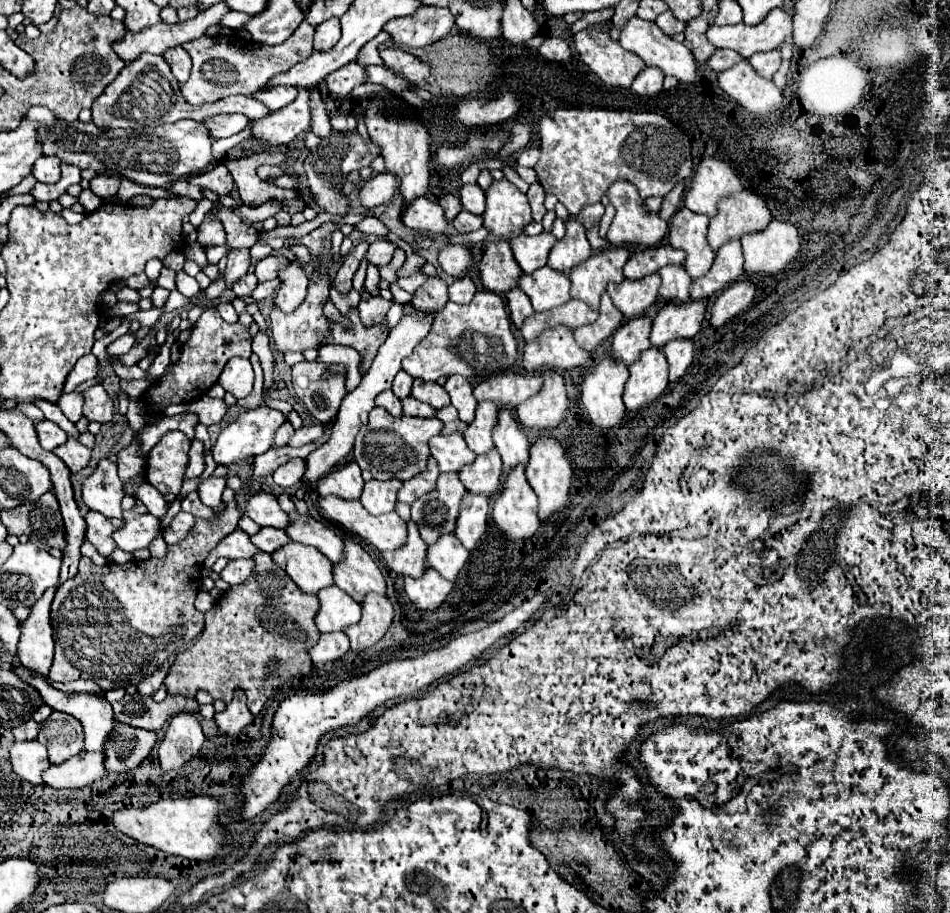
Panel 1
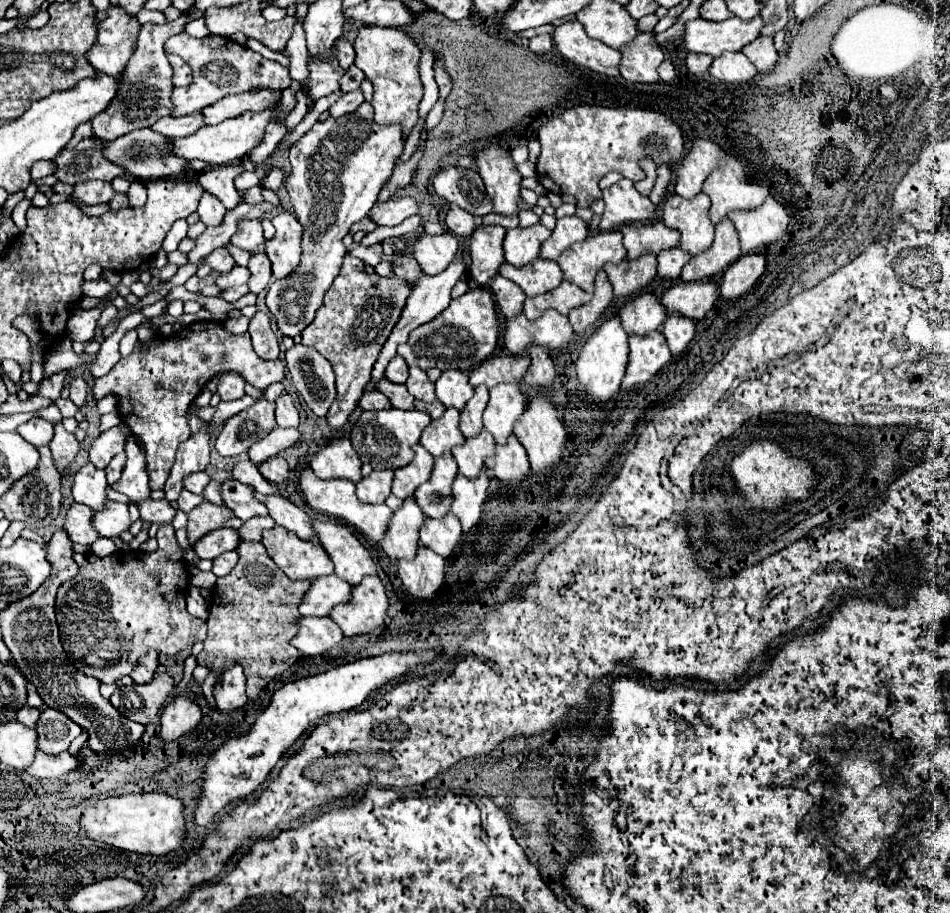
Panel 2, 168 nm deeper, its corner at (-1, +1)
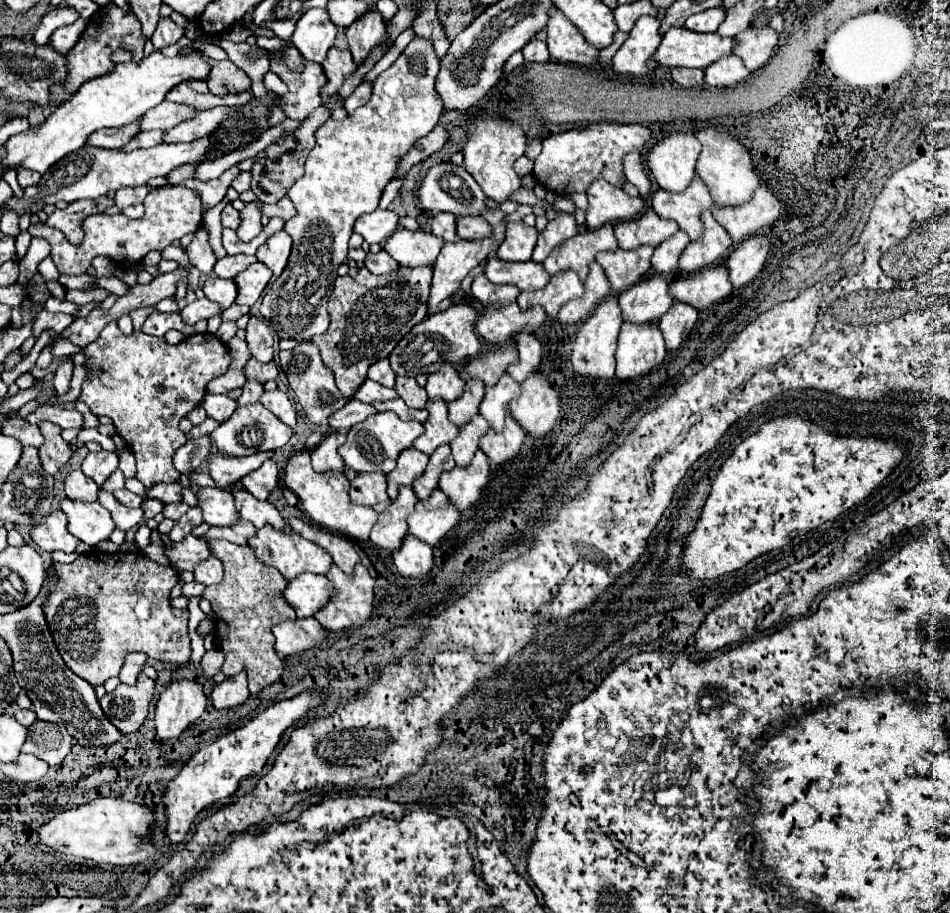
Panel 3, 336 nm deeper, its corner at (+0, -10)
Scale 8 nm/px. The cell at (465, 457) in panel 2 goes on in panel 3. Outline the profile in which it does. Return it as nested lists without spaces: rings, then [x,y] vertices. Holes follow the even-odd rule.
[[[477,415],[465,427],[461,427],[455,443],[451,443],[451,453],[453,453],[453,459],[459,467],[467,467],[467,463],[471,463],[471,459],[479,447],[479,439],[487,431],[489,431],[489,425],[481,415]]]

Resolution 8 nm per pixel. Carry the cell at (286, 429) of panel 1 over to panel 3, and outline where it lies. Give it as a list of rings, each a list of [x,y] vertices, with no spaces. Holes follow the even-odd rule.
[[[275,389],[275,391],[263,393],[261,403],[263,403],[269,411],[273,411],[273,415],[277,415],[283,423],[287,423],[291,429],[295,429],[295,419],[297,419],[297,415],[295,415],[293,405],[289,403],[289,399],[287,399],[287,395],[285,395],[283,391]]]

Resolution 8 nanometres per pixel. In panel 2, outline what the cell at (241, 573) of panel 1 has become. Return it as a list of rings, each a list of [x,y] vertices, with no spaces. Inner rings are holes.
[[[224,552],[216,560],[212,560],[212,572],[216,576],[226,576],[236,566],[236,560],[238,560],[236,552]]]

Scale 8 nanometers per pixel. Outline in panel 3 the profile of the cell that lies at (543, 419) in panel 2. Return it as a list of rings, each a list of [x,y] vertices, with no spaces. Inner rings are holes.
[[[533,373],[521,383],[521,397],[511,401],[509,409],[527,435],[543,439],[559,421],[559,395],[543,375]]]

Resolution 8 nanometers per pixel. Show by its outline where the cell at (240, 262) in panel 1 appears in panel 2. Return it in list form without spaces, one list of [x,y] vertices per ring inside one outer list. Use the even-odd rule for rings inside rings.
[[[240,220],[238,230],[232,236],[232,244],[248,252],[256,252],[264,242],[260,220]]]

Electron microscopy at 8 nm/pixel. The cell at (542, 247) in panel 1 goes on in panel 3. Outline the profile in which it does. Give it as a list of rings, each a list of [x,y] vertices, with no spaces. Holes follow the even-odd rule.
[[[523,221],[509,223],[503,243],[497,249],[497,257],[503,261],[529,261],[537,243],[539,231],[527,227]]]

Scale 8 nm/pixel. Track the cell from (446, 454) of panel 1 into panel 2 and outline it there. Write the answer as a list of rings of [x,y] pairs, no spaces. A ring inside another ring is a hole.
[[[446,408],[442,418],[432,420],[428,428],[420,436],[420,444],[432,454],[440,456],[440,452],[452,450],[454,446],[464,442],[464,436],[458,428],[460,422],[460,412],[456,408]]]

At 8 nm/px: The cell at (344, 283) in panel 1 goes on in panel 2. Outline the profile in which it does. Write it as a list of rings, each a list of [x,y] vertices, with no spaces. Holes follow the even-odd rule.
[[[346,256],[340,268],[340,274],[332,282],[330,290],[324,296],[324,304],[316,312],[312,324],[302,330],[302,344],[316,348],[324,358],[332,364],[336,374],[336,390],[338,396],[328,410],[328,422],[334,428],[346,424],[348,416],[354,412],[360,400],[360,392],[364,392],[370,382],[372,366],[380,354],[380,348],[388,340],[392,328],[400,320],[404,304],[412,294],[412,284],[396,278],[386,278],[386,294],[384,280],[378,274],[366,274],[364,262],[354,256]]]

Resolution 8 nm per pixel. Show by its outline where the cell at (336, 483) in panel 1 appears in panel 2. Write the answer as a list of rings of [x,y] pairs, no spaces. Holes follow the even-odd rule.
[[[346,436],[330,440],[322,450],[310,456],[310,468],[320,478],[348,478],[358,482],[362,478],[360,466],[362,462]]]

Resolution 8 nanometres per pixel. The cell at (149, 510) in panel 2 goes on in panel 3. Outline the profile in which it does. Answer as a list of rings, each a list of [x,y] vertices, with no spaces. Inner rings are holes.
[[[99,491],[99,503],[111,513],[111,517],[115,519],[115,525],[117,529],[121,531],[131,531],[131,529],[137,529],[141,523],[143,523],[143,509],[129,509],[129,507],[123,507],[111,493],[107,491]]]

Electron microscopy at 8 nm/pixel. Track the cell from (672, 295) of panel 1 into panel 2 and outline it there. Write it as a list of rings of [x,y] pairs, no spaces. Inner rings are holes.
[[[678,246],[658,252],[656,258],[658,258],[658,274],[660,274],[662,278],[668,278],[668,280],[680,278],[682,266],[690,260],[688,252],[682,250],[682,248],[678,248]]]

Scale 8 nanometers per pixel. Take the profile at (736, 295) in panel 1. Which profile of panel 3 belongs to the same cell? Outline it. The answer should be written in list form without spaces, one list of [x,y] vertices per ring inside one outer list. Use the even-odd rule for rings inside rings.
[[[767,235],[751,237],[733,249],[733,253],[727,259],[729,281],[733,289],[743,289],[761,273],[767,253],[769,253]]]

